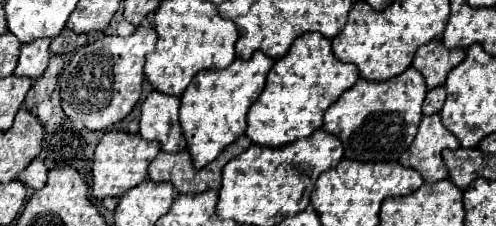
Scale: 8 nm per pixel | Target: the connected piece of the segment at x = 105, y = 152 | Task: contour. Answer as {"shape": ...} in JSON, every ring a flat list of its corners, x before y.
{"shape":[[116,130,106,132,102,136,102,140,98,142,96,152,94,152,92,196,94,198,106,198,106,196,120,198,124,192,128,192,130,188,134,188,136,184,140,184,142,180,148,178,148,166,156,158,158,152,160,152,160,144,158,142,144,140,138,134,116,132]]}

